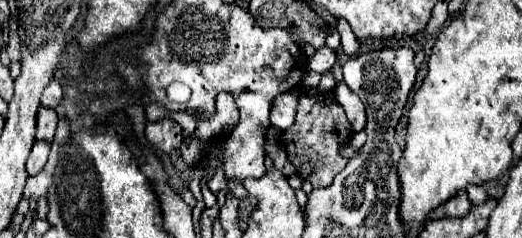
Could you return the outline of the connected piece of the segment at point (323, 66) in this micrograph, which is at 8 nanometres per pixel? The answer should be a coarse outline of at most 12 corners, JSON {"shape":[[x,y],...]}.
{"shape":[[322,47],[308,59],[308,69],[316,73],[332,71],[336,53]]}

